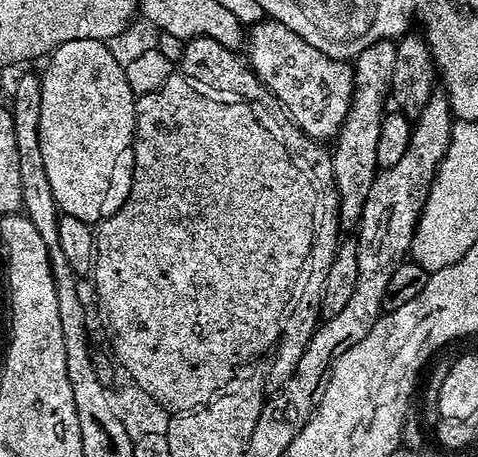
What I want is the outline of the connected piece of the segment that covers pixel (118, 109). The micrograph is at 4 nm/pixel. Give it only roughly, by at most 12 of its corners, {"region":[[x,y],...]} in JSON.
{"region":[[102,40],[52,49],[41,142],[59,211],[130,194],[136,101]]}

